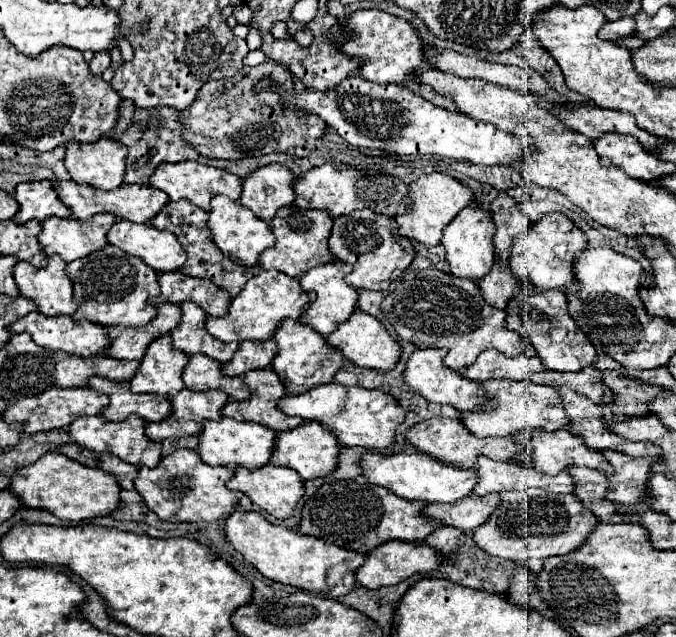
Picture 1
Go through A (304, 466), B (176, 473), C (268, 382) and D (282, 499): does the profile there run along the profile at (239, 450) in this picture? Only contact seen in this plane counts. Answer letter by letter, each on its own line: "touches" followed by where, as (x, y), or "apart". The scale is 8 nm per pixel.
A: touches (273, 447)
B: touches (210, 464)
C: touches (251, 421)
D: touches (250, 467)

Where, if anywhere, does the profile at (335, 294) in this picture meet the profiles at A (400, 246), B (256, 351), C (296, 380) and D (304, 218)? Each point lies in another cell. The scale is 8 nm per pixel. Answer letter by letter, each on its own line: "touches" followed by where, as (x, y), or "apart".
A: touches (347, 274)
B: apart
C: touches (311, 328)
D: touches (316, 266)

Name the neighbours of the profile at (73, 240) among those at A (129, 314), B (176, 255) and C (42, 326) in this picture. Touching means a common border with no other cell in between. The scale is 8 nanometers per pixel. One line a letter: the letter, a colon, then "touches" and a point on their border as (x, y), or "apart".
A: touches (87, 255)
B: touches (109, 229)
C: apart

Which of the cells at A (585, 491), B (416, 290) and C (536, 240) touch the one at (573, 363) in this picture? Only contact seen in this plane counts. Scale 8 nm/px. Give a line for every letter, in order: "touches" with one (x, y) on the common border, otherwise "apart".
A: apart
B: touches (518, 335)
C: touches (547, 289)

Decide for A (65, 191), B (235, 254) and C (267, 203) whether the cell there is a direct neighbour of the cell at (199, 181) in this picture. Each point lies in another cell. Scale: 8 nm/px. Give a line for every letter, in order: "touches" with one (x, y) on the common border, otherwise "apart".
A: touches (159, 190)
B: touches (221, 194)
C: touches (240, 188)

